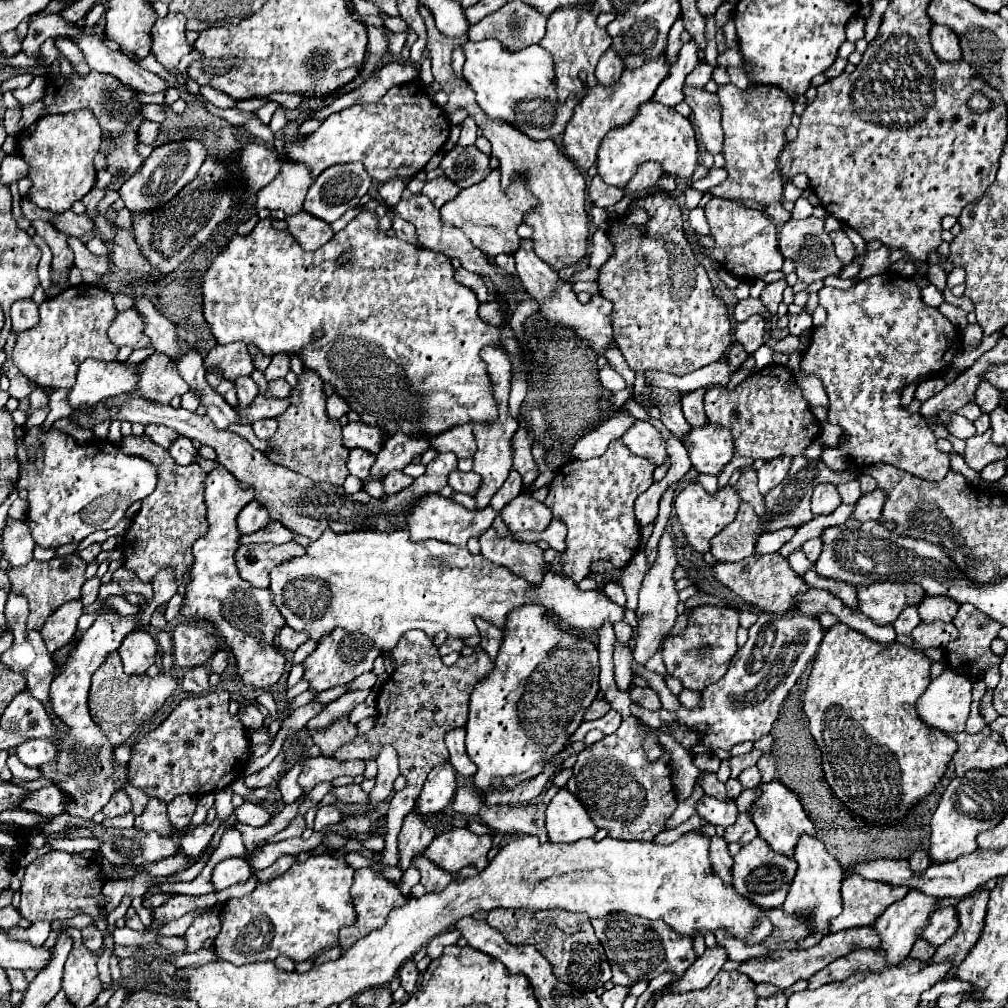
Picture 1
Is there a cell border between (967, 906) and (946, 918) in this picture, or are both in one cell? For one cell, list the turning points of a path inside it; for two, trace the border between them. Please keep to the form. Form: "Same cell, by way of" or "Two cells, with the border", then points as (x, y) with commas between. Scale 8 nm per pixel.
Two cells, with the border (937, 948), (940, 945), (946, 943), (948, 939), (951, 939), (958, 932), (959, 917), (958, 912), (956, 911), (956, 907)

